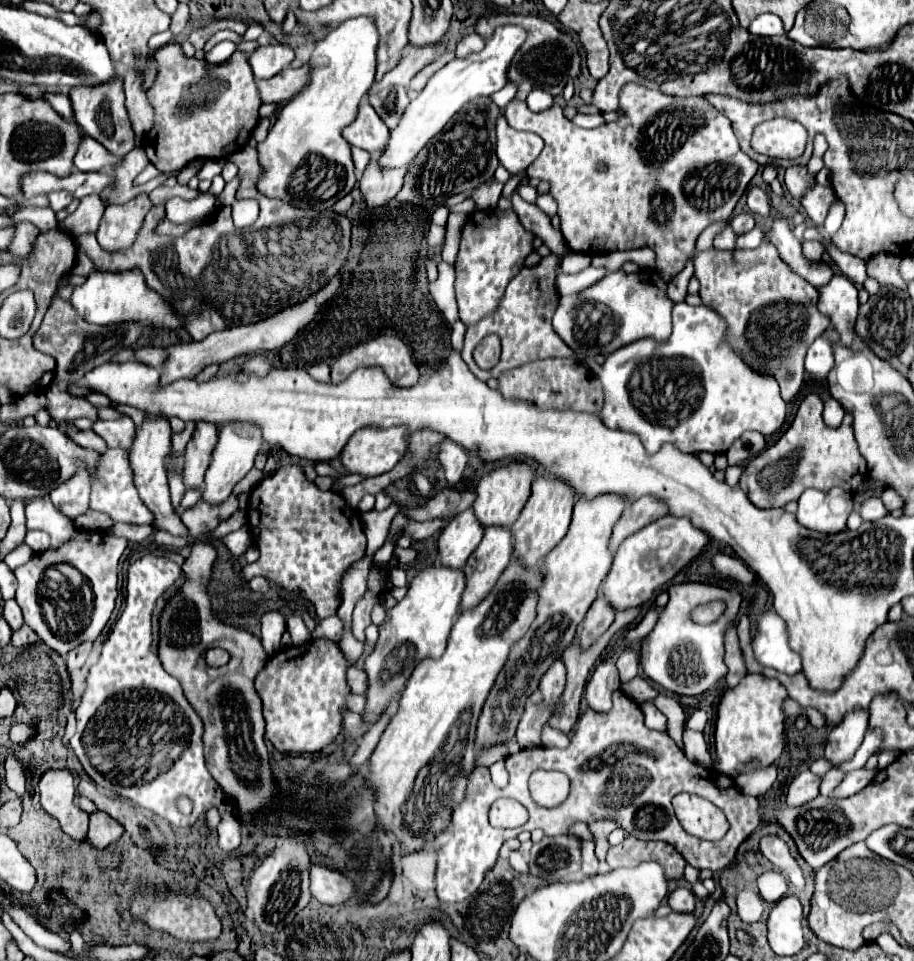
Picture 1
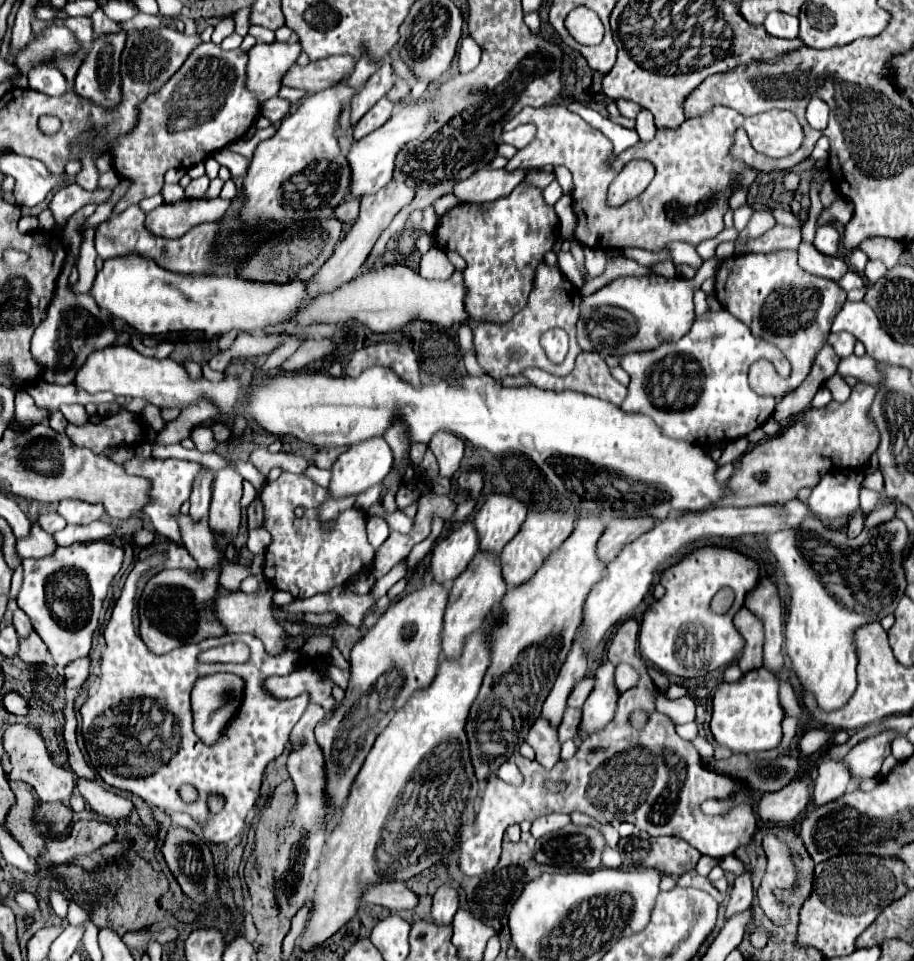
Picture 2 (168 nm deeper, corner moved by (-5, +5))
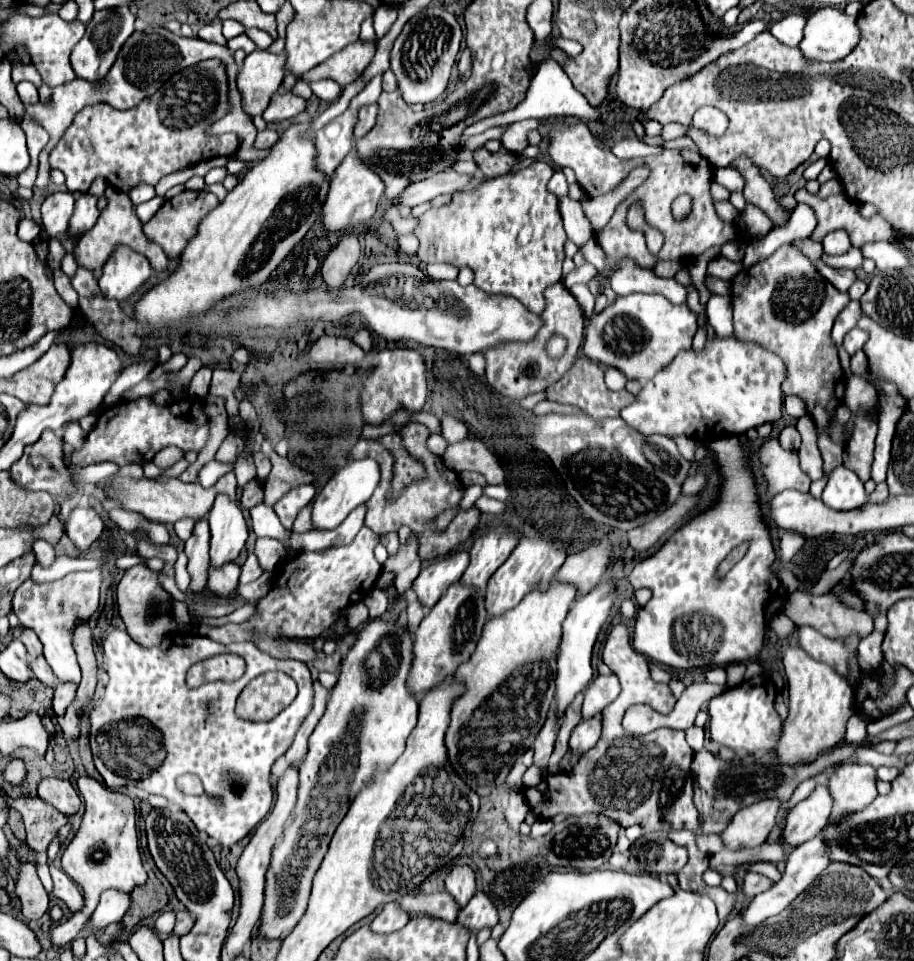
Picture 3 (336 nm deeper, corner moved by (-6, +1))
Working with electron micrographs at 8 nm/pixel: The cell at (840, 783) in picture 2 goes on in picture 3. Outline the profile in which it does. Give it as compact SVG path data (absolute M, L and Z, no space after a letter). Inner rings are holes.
M816 787L810 797L800 801L786 817L782 839L790 847L816 837L828 823L832 813L832 797L826 787Z

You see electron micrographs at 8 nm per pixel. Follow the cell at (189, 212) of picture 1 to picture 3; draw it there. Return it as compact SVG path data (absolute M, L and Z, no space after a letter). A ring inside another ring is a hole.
M138 183L138 185L132 187L132 191L128 193L128 197L132 199L134 205L140 205L140 203L144 203L144 201L150 201L154 195L156 195L156 193L154 193L154 187L150 187L150 185L146 185L146 183Z

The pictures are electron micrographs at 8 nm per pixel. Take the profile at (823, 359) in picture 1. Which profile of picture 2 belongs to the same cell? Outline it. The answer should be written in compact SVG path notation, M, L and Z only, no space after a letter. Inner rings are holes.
M831 333L829 335L829 343L833 347L833 351L843 359L843 357L849 357L853 353L853 347L855 347L855 337L851 337L851 333Z

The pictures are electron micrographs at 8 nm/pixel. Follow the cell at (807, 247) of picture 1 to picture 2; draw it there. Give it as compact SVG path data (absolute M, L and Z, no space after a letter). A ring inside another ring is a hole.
M823 225L817 229L813 245L823 253L823 255L837 255L841 243L841 235L833 225Z

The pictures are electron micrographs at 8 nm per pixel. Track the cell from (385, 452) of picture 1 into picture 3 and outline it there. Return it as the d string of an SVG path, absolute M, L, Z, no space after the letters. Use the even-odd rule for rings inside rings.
M360 459L360 461L350 461L346 463L318 493L318 497L312 503L312 527L314 529L332 529L338 527L352 509L356 509L358 505L366 503L374 489L376 483L380 481L380 467L374 459Z

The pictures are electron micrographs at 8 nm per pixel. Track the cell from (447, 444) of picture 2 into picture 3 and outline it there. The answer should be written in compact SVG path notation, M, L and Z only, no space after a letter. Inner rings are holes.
M446 411L442 417L442 435L448 439L448 443L456 443L468 437L468 427L456 415Z

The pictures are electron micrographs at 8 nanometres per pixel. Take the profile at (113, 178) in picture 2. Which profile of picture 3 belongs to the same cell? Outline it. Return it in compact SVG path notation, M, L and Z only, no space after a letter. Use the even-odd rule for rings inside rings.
M82 195L78 201L76 201L76 207L74 207L74 215L70 219L70 227L68 227L68 239L76 241L76 237L84 231L88 231L96 221L98 221L97 202L98 196L94 195Z

